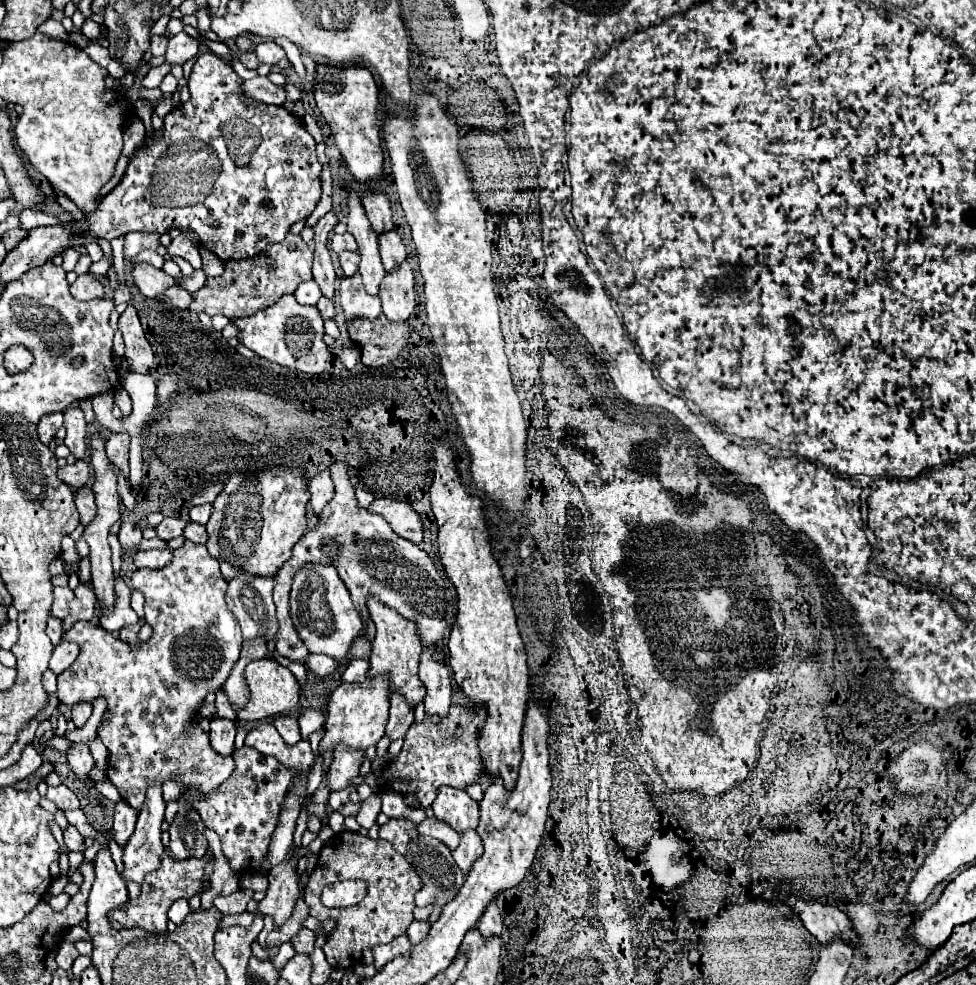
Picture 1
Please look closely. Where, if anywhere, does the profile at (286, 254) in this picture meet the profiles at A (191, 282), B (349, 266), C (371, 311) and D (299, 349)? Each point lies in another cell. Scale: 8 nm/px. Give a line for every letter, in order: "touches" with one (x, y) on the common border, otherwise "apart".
A: touches (200, 287)
B: apart
C: apart
D: touches (264, 307)

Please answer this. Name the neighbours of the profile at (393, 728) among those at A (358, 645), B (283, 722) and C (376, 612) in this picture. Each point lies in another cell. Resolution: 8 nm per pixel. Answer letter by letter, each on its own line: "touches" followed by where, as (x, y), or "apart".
A: apart
B: apart
C: touches (403, 697)

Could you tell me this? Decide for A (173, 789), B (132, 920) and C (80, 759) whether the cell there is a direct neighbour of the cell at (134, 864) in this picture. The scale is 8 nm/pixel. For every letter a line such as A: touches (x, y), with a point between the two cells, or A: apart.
A: touches (162, 794)
B: touches (154, 869)
C: apart

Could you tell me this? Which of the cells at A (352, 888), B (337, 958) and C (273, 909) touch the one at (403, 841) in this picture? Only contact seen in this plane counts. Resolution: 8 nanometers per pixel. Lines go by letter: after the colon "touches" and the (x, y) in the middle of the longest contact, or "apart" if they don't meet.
A: apart
B: touches (409, 863)
C: apart

